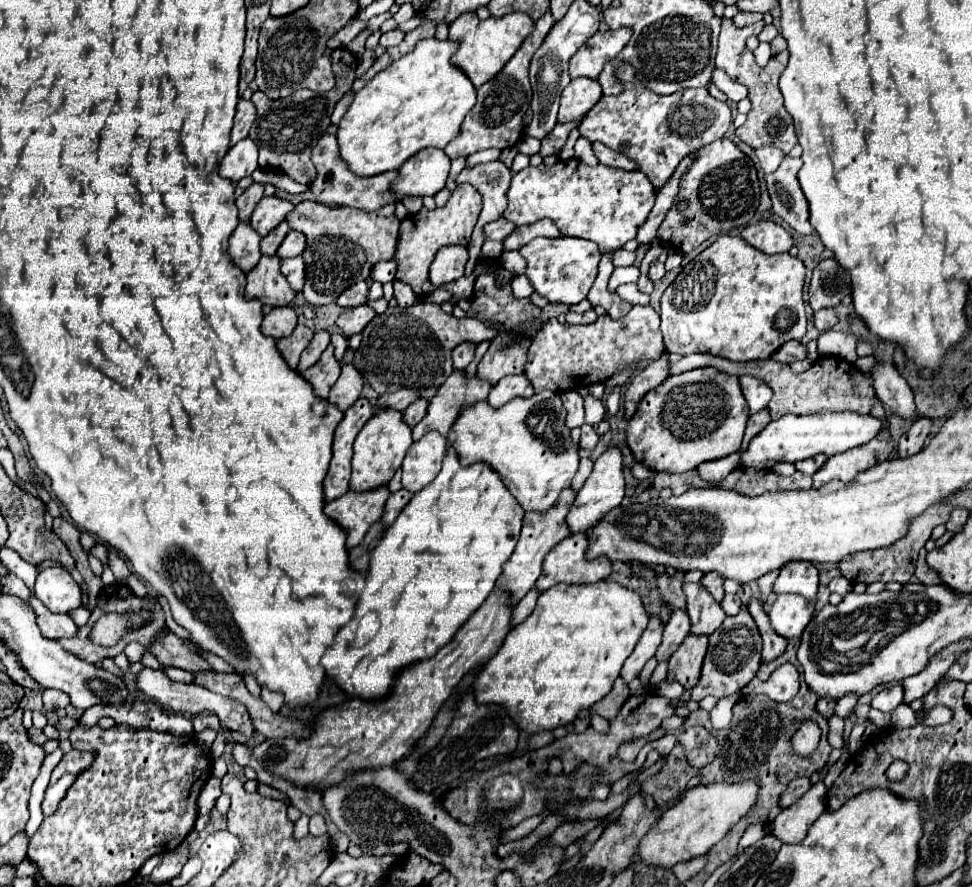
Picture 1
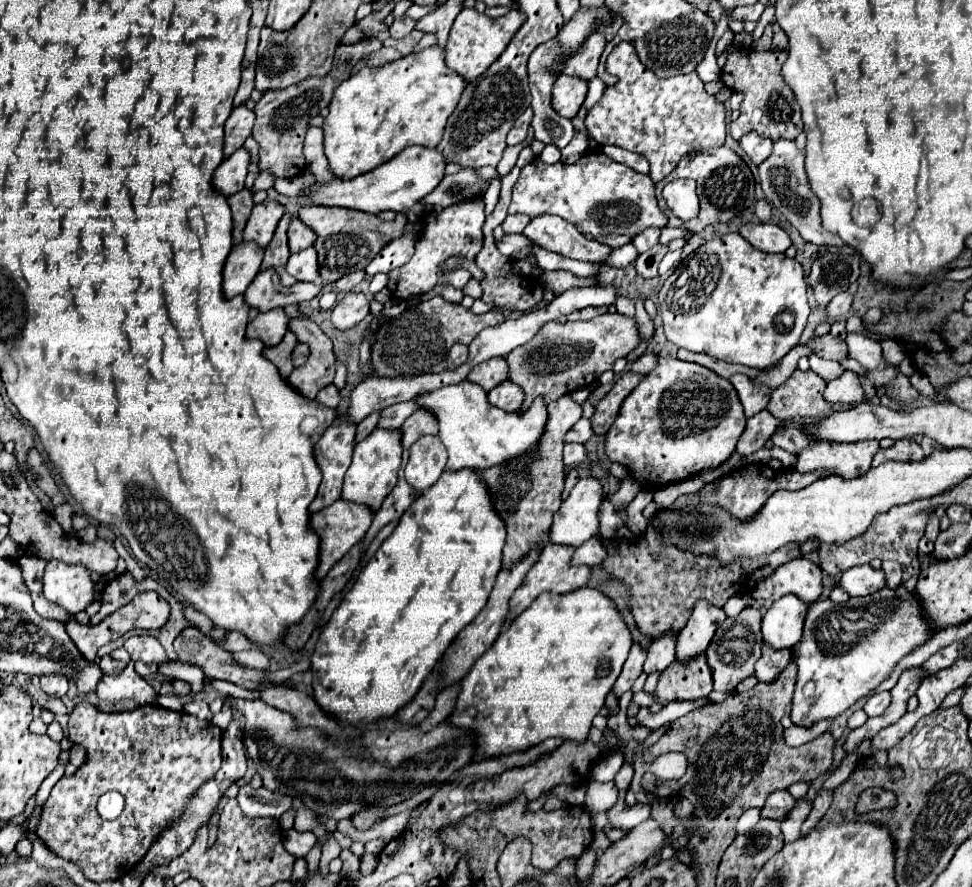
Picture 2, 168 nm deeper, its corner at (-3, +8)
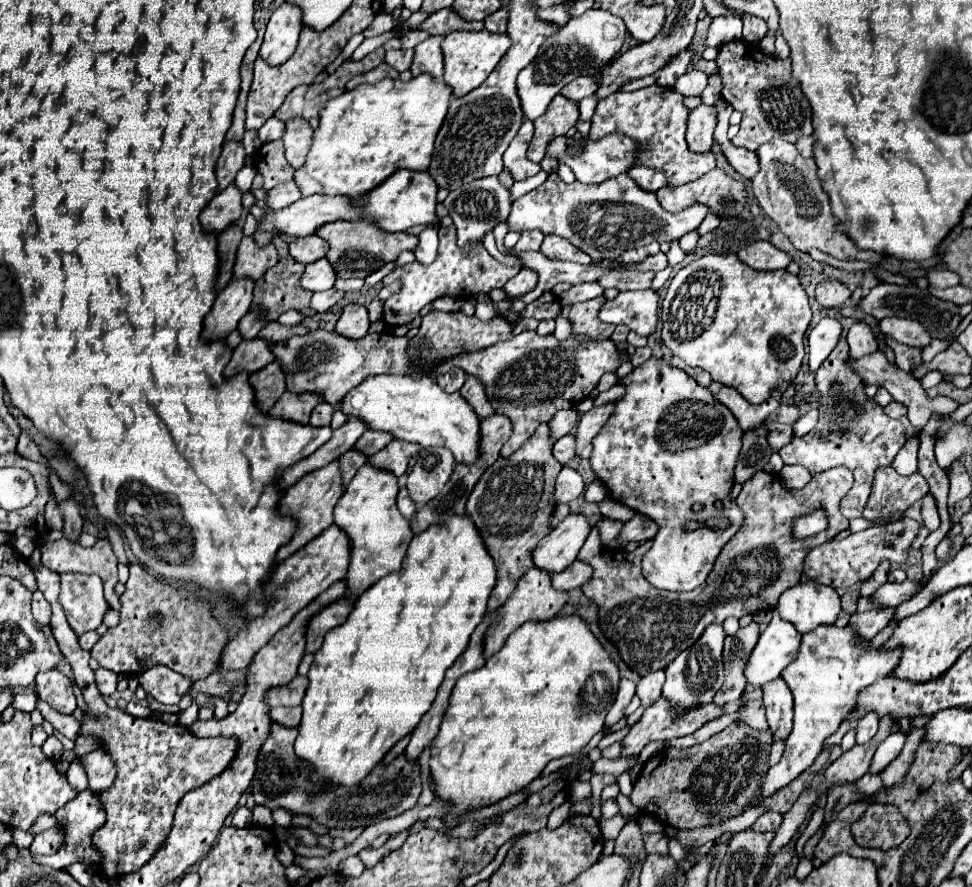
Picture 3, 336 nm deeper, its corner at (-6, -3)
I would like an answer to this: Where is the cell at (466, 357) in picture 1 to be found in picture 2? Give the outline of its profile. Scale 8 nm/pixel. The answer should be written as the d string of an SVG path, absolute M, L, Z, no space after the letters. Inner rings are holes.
M461 343L453 345L447 355L447 367L455 369L455 367L461 367L465 361L467 361L467 347L461 347Z

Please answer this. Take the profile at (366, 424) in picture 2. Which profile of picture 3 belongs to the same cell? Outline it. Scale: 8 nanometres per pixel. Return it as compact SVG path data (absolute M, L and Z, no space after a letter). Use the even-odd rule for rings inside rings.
M348 450L346 454L340 456L340 468L342 468L342 478L344 478L344 484L348 484L352 480L352 476L358 472L358 468L366 462L366 456L360 454L358 450Z

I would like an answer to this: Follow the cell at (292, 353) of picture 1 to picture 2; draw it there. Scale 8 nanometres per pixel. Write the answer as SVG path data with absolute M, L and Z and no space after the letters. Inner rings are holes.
M287 333L283 337L283 341L277 345L277 347L267 347L263 349L263 357L269 359L277 369L279 369L279 375L283 379L289 377L289 373L293 371L293 363L291 363L291 353L293 353L293 347L297 343L297 337L293 333Z

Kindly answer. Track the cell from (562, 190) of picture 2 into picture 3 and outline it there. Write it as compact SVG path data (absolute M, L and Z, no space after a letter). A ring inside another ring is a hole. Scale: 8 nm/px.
M550 174L548 180L536 190L524 194L512 202L512 212L508 216L508 226L512 232L524 230L542 230L544 234L556 234L570 240L592 260L616 260L624 250L648 246L650 242L670 242L678 240L690 230L696 230L704 216L708 214L706 206L690 206L684 212L670 214L662 210L654 192L642 190L632 178L620 174L600 184L566 184L558 174ZM598 202L598 208L588 208ZM608 204L608 206L602 206Z

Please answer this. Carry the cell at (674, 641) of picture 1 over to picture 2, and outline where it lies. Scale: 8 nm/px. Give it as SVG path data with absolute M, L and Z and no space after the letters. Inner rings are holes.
M663 635L647 649L647 659L643 665L643 671L649 673L661 673L675 661L675 635Z

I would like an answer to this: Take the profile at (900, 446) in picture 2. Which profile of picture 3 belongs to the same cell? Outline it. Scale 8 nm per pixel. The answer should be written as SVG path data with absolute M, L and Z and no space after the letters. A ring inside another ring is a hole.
M892 466L876 470L872 494L864 508L864 518L874 520L878 516L888 518L892 510L906 510L916 500L928 494L928 482L920 472L900 476Z

